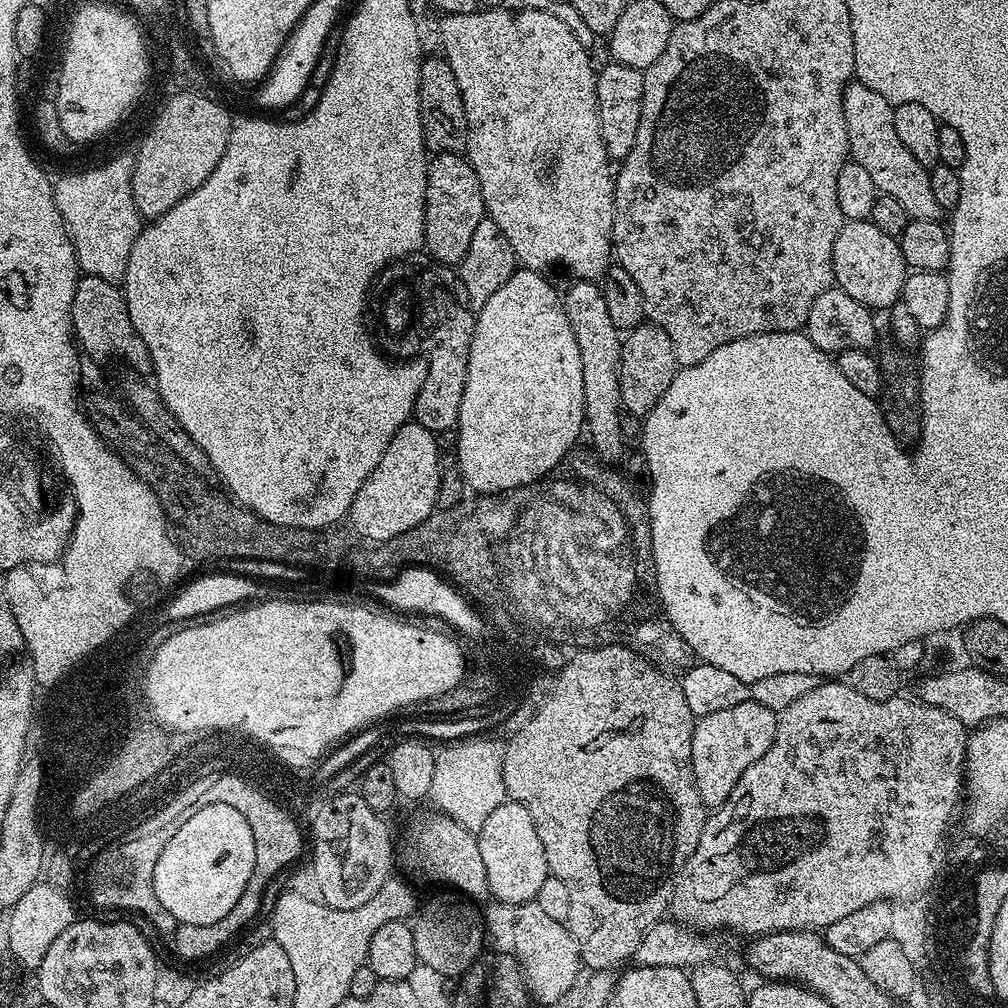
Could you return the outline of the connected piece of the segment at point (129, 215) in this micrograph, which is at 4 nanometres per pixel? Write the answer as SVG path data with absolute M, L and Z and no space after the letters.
M120 154L97 168L84 168L81 172L68 172L59 181L53 183L54 202L68 227L68 237L76 251L76 262L79 271L86 276L106 278L106 282L120 284L126 274L126 266L130 266L130 250L134 250L134 242L142 227L142 217L136 209L132 193L132 162L133 157Z

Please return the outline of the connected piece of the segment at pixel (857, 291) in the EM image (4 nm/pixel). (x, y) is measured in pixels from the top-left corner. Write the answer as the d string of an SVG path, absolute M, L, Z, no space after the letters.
M871 219L845 222L838 238L834 238L832 278L835 287L870 309L891 309L901 299L904 279L909 271L902 258L899 239L890 234L882 234L882 230L878 230Z

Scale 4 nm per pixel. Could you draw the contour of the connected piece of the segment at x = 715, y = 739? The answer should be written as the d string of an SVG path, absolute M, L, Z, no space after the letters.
M747 700L738 706L730 706L730 710L714 710L714 714L706 714L695 721L692 730L692 773L705 809L715 810L722 802L726 802L726 798L730 798L730 790L738 786L738 778L742 778L742 774L746 774L746 770L754 766L762 754L766 754L766 750L770 750L777 719L777 713L766 706Z

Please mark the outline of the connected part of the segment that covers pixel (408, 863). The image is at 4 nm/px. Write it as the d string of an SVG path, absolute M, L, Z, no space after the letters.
M428 810L408 828L408 837L404 840L404 868L432 884L461 888L465 892L461 893L469 901L487 901L486 865L482 863L476 838L477 833L473 829L462 826L452 816L445 816L439 810Z

